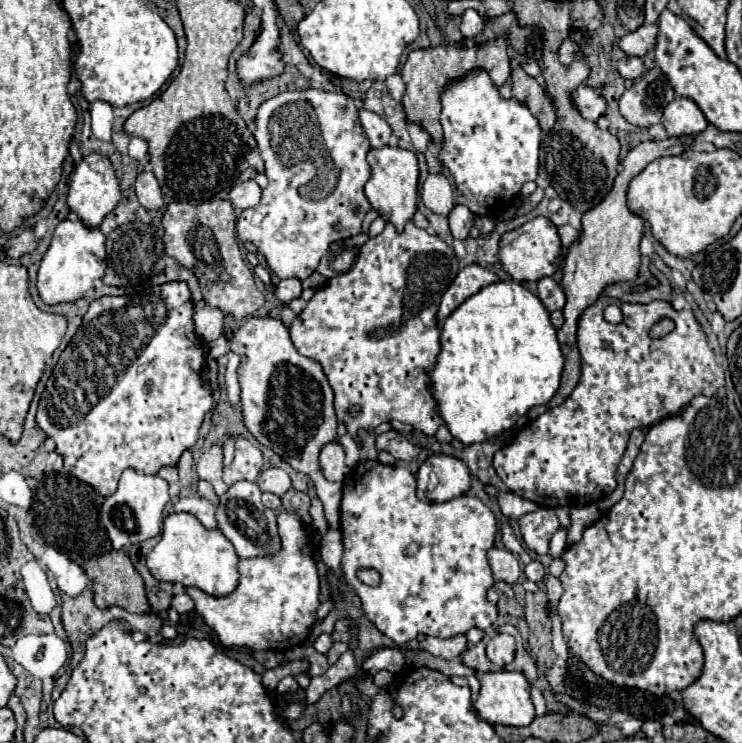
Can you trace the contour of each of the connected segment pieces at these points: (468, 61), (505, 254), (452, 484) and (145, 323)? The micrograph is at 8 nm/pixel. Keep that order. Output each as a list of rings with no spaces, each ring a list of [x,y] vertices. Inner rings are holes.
[[[506,38],[482,44],[478,48],[456,48],[442,44],[438,48],[428,50],[414,50],[410,52],[406,64],[400,70],[400,76],[406,84],[406,94],[402,100],[402,106],[406,110],[406,120],[422,126],[434,142],[442,142],[442,126],[440,126],[440,110],[438,96],[442,96],[442,88],[450,84],[450,80],[458,80],[458,76],[466,76],[466,72],[472,72],[474,68],[482,68],[488,72],[492,84],[500,88],[510,78],[510,56],[506,52]]]
[[[544,216],[532,218],[516,230],[510,230],[500,240],[500,262],[504,270],[518,282],[540,280],[544,276],[552,276],[560,266],[562,242],[558,236],[558,228]]]
[[[444,454],[428,456],[424,464],[418,468],[416,480],[418,480],[418,498],[428,502],[446,502],[470,490],[470,472],[466,464],[458,458]],[[432,472],[438,478],[438,486],[432,492],[428,492],[428,478]]]
[[[166,282],[156,286],[150,294],[130,294],[130,296],[102,296],[94,300],[84,314],[82,326],[66,346],[66,350],[60,354],[58,364],[52,372],[52,376],[46,382],[46,390],[40,398],[38,414],[36,414],[36,424],[46,432],[48,438],[56,442],[56,452],[64,458],[64,472],[78,478],[84,484],[90,484],[98,494],[104,498],[112,496],[118,488],[118,478],[126,468],[134,468],[136,472],[142,474],[156,474],[164,466],[176,466],[180,456],[194,446],[198,440],[198,430],[200,424],[206,416],[206,412],[212,408],[212,394],[206,390],[202,382],[202,366],[206,360],[204,354],[204,342],[196,336],[194,332],[194,304],[192,304],[192,294],[186,282]]]

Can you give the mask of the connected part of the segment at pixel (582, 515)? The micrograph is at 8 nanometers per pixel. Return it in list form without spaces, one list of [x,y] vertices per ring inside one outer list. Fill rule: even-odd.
[[[590,504],[590,506],[582,506],[582,508],[572,508],[570,510],[570,528],[566,538],[567,545],[576,544],[582,538],[584,528],[594,524],[598,518],[600,518],[598,504]]]

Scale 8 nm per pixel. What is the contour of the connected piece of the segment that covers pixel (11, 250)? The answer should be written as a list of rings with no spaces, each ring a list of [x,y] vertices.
[[[26,228],[20,236],[16,238],[10,238],[6,244],[4,244],[4,254],[8,258],[20,258],[24,254],[30,254],[34,252],[36,248],[36,242],[34,242],[34,230],[32,228]]]

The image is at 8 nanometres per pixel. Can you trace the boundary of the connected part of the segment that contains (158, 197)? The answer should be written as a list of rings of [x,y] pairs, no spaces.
[[[140,172],[136,178],[136,196],[146,210],[160,210],[162,208],[162,192],[152,172]]]

